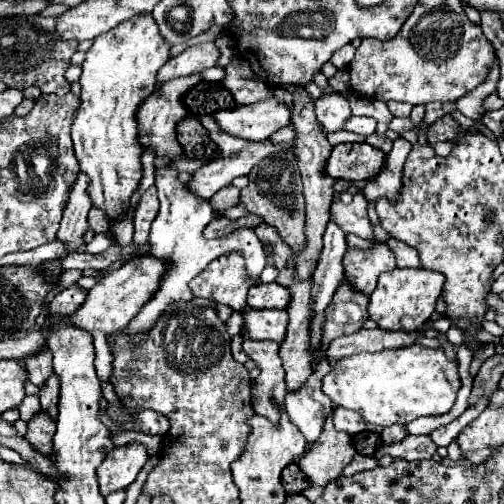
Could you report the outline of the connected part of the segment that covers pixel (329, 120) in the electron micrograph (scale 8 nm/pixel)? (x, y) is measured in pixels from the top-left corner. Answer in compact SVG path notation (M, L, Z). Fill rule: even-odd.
M342 94L320 96L316 100L316 116L318 116L318 122L326 128L326 132L342 130L344 122L350 118L348 100Z

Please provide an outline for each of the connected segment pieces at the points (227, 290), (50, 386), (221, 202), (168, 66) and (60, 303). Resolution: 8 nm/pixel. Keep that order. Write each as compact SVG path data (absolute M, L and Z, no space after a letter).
M230 252L216 258L194 276L194 280L190 280L190 290L196 298L226 304L242 312L246 308L246 292L258 282L258 278L248 276L244 256L240 252Z
M52 374L44 386L40 388L40 404L42 404L42 410L52 418L56 420L58 416L58 392L60 392L60 384L58 384L58 376Z
M226 186L224 190L218 190L212 198L210 198L210 206L214 210L226 210L226 208L232 208L234 204L238 204L238 194L240 190L236 186Z
M202 42L202 44L190 46L182 54L178 54L176 58L164 64L164 68L158 72L158 82L202 72L206 68L216 66L218 58L220 58L220 50L216 48L214 42Z
M70 286L66 290L62 290L52 302L50 302L50 314L64 314L70 316L74 314L86 300L88 290L80 288L80 286Z

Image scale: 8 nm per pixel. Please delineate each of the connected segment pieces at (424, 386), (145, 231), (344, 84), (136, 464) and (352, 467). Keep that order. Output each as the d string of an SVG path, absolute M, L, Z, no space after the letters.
M420 344L348 356L346 360L338 360L322 382L322 390L336 406L356 410L368 424L376 426L408 424L422 416L446 414L454 406L462 386L458 362L448 358L442 348L426 348Z
M148 188L134 212L134 242L136 244L144 244L148 240L150 234L150 224L158 214L158 196L156 196L156 188Z
M346 69L339 70L331 79L329 85L337 92L343 92L349 87L350 76Z
M132 442L126 446L116 446L98 466L98 482L104 484L104 496L128 488L136 480L146 460L148 452L144 444Z
M356 454L352 458L352 462L342 470L344 476L354 476L356 472L362 472L362 470L370 470L370 468L376 468L376 458L372 456L362 456L362 454Z

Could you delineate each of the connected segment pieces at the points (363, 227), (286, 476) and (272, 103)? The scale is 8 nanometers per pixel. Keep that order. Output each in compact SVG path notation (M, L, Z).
M362 192L354 196L352 204L344 204L336 196L330 204L330 216L344 232L352 232L360 238L374 238L372 224L370 224L368 214L366 214L366 200L364 200Z
M288 464L282 472L282 484L288 494L300 494L310 488L310 480L302 474L298 464Z
M272 96L262 102L216 112L214 118L220 128L232 136L240 136L244 140L266 140L276 130L290 124L290 114L292 112L286 102Z

